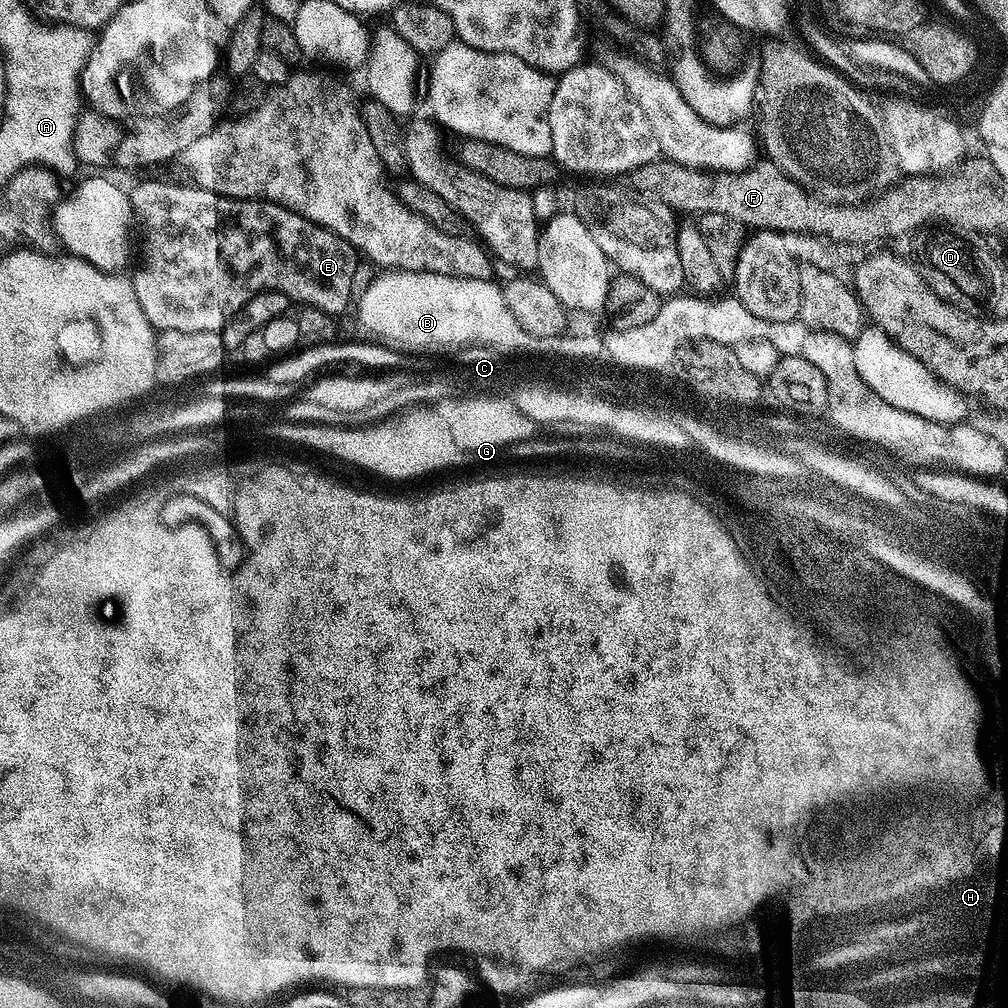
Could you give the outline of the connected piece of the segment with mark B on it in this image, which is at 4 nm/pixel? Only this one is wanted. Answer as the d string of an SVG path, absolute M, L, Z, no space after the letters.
M385 271L359 293L360 320L365 333L385 334L384 341L398 342L411 348L428 345L457 344L463 341L488 341L513 345L522 354L549 352L552 356L569 356L572 360L596 360L605 355L604 341L596 336L555 336L538 338L526 334L504 301L501 285L492 280L471 280L429 272Z

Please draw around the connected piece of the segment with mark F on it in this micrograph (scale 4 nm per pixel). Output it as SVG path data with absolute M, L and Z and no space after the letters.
M667 158L651 160L646 166L638 166L633 172L627 173L626 180L632 183L631 191L643 194L659 203L671 208L677 214L683 212L709 212L710 214L726 214L726 218L735 220L741 226L749 226L754 230L767 230L781 234L795 234L801 236L817 236L834 243L852 243L860 246L860 236L856 236L856 224L860 224L860 212L844 212L844 209L820 208L820 205L804 199L787 180L783 180L782 172L776 164L767 158L757 159L745 167L732 172L721 170L705 170L691 168L686 164L679 164Z

